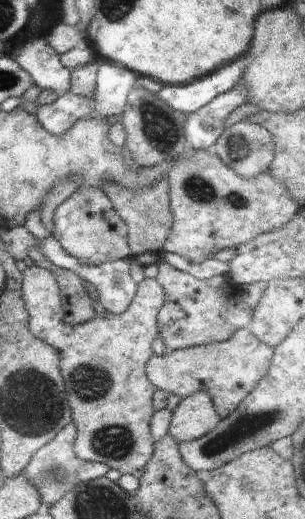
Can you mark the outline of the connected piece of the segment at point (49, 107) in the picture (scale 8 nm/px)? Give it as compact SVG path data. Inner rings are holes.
M101 63L96 73L96 88L92 98L81 97L74 92L59 95L51 90L42 90L38 96L36 116L39 123L53 135L60 136L69 131L80 119L107 118L124 112L126 99L135 83L135 75L121 65Z

